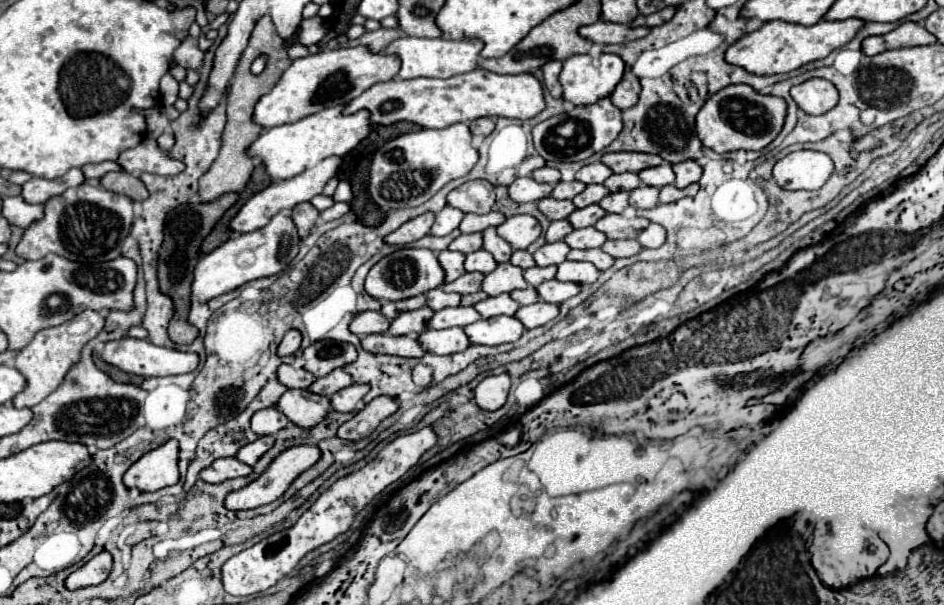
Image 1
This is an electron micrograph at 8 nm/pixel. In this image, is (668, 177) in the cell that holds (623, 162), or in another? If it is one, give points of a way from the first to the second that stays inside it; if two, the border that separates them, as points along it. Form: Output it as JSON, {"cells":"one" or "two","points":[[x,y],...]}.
{"cells":"two","points":[[638,174],[640,173],[640,171],[643,171],[644,169],[649,169],[650,167],[658,167],[658,165],[662,165],[663,162]]}

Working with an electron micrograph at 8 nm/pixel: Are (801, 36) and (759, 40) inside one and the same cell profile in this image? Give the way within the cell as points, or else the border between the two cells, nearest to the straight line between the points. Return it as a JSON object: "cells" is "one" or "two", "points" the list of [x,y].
{"cells":"one","points":[[781,37],[767,46]]}

